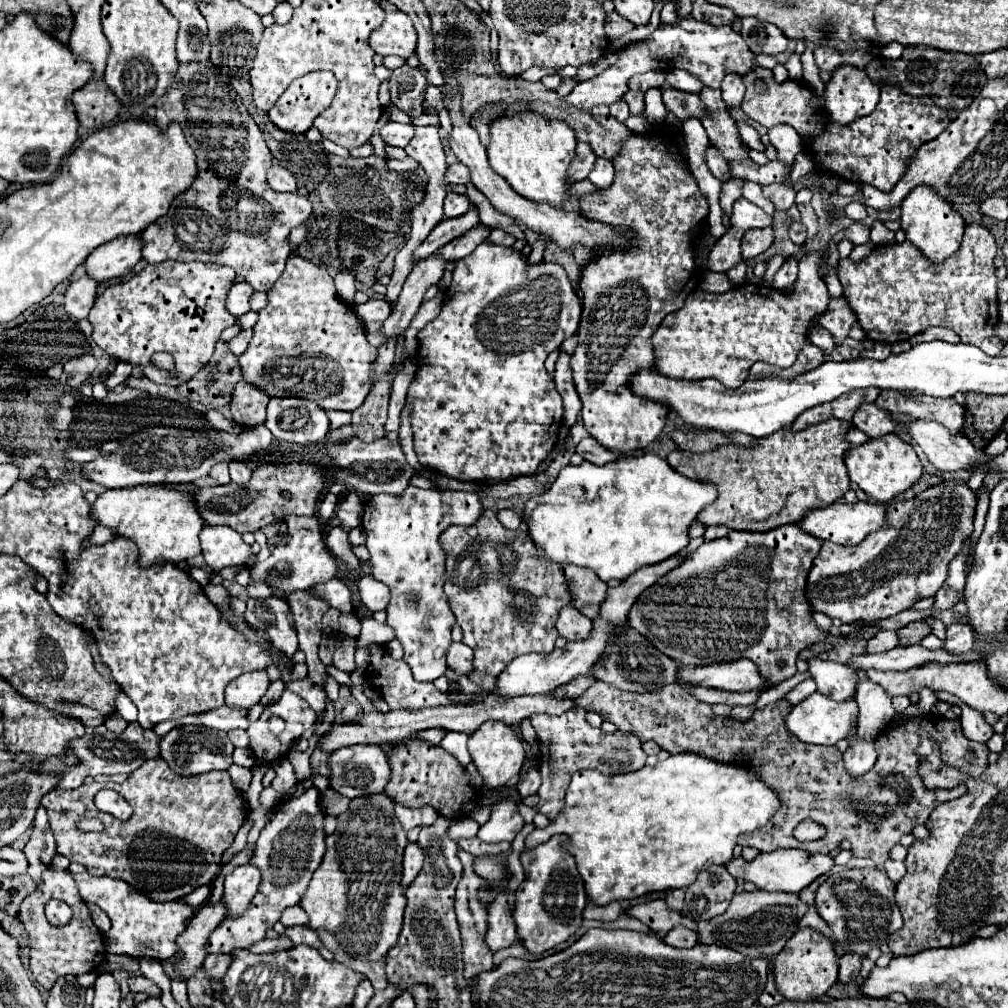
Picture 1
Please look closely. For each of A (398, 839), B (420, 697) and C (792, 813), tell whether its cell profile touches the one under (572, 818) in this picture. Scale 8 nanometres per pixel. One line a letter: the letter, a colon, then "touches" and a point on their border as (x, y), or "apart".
A: apart
B: apart
C: touches (752, 771)

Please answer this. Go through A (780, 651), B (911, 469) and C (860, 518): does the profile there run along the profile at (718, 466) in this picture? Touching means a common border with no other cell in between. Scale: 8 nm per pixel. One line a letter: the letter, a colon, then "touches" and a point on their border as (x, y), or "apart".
A: touches (765, 531)
B: touches (846, 466)
C: touches (817, 508)

